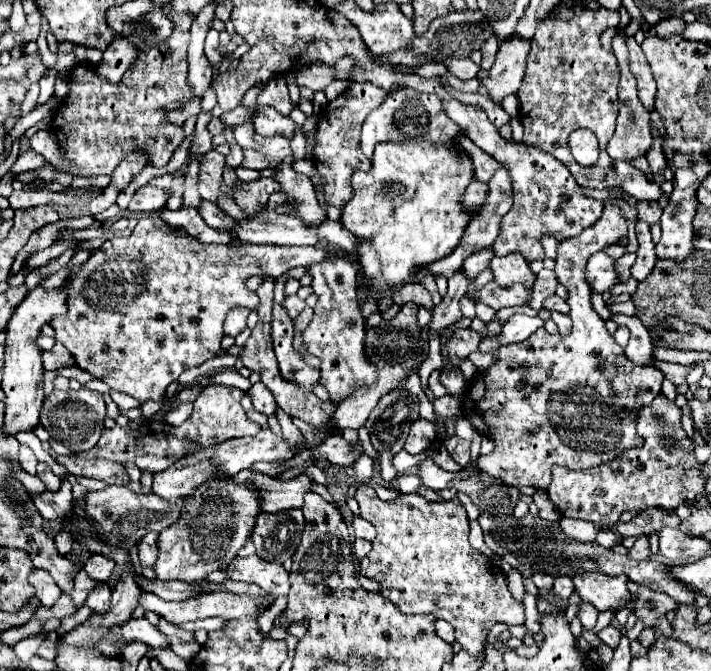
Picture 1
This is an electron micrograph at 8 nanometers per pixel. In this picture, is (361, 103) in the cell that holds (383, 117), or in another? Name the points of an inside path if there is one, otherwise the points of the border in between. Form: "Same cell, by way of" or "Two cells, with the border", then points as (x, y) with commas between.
Two cells, with the border (371, 159), (365, 157), (365, 154), (362, 152), (360, 146), (361, 129), (367, 115), (383, 104), (383, 101), (389, 96), (389, 92)

